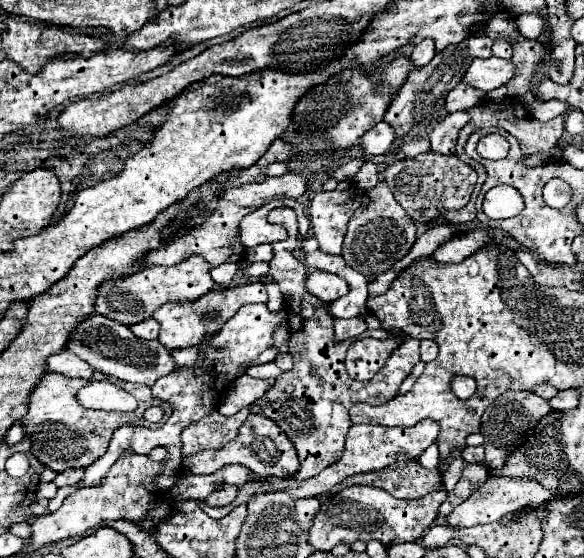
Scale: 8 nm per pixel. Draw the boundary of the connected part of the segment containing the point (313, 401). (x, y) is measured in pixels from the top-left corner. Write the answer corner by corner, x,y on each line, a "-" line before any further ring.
279,206
269,212
269,220
275,224
285,224
289,238
283,242
273,242
273,260
269,262
269,276
279,284
281,294
287,304
287,322
289,322
289,354
293,356
293,370
283,372
275,378
269,390
263,394
267,400
265,406
259,406
257,412
275,420
275,424
287,434
287,438
295,444
301,468
297,478
307,478
319,474
327,464
333,464
343,454
345,436
349,430
349,408
357,402
369,404
385,404
393,396
411,368
419,362
419,344
421,340
409,338
399,348
391,352
385,366
377,372
375,378
367,382
355,382
347,376
345,370
345,352
353,344
353,340
333,342
333,314
329,304
313,296
307,288
307,268
293,256
297,248
297,214
289,206

